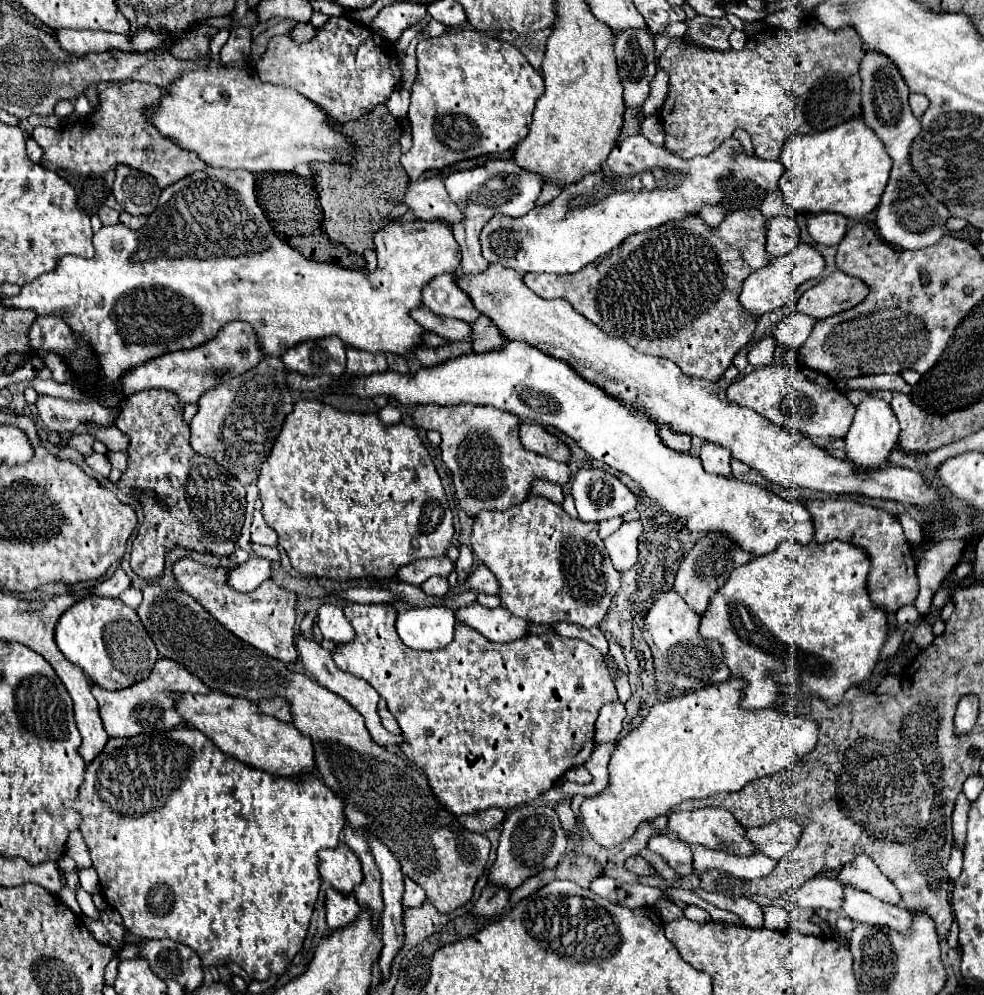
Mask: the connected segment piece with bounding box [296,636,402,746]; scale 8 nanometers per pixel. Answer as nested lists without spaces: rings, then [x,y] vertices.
[[[298,636],[298,638],[296,638],[296,648],[298,648],[298,654],[300,654],[300,660],[302,660],[304,668],[312,674],[312,678],[314,678],[322,688],[332,690],[334,694],[338,694],[340,698],[344,698],[350,706],[354,706],[354,708],[364,716],[366,728],[368,728],[368,732],[370,732],[370,736],[372,736],[372,740],[374,740],[376,744],[388,746],[388,744],[400,744],[402,742],[401,736],[390,734],[390,732],[382,726],[380,716],[378,716],[378,710],[376,710],[376,704],[378,704],[378,698],[380,698],[380,696],[378,696],[378,692],[376,692],[366,680],[360,680],[360,678],[356,678],[356,676],[352,676],[352,674],[348,674],[348,672],[340,672],[340,668],[336,668],[336,664],[334,664],[330,652],[324,650],[324,648],[322,648],[318,642],[314,642],[314,640],[308,642],[308,640],[304,640],[302,636]]]

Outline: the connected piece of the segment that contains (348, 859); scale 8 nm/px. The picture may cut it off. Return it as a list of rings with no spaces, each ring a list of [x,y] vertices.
[[[346,844],[332,850],[320,850],[318,862],[322,882],[342,894],[350,894],[362,882],[360,860]]]

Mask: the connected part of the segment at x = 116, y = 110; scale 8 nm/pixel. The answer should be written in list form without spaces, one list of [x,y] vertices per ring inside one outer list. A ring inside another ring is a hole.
[[[132,80],[110,84],[104,92],[100,92],[100,106],[92,116],[92,126],[84,120],[84,128],[34,128],[32,138],[44,150],[40,164],[52,170],[66,168],[80,176],[100,176],[116,164],[128,164],[154,176],[160,188],[166,188],[176,180],[204,168],[204,162],[194,152],[176,146],[172,140],[160,136],[150,124],[146,124],[142,110],[156,104],[160,96],[162,90],[150,84],[140,84]]]

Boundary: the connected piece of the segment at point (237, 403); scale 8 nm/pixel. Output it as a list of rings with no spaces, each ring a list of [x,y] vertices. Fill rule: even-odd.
[[[264,358],[256,368],[236,376],[220,388],[208,390],[198,400],[198,412],[190,422],[190,446],[204,456],[214,458],[244,486],[260,474],[262,462],[268,458],[286,416],[294,408],[294,396],[284,380],[280,358]]]

